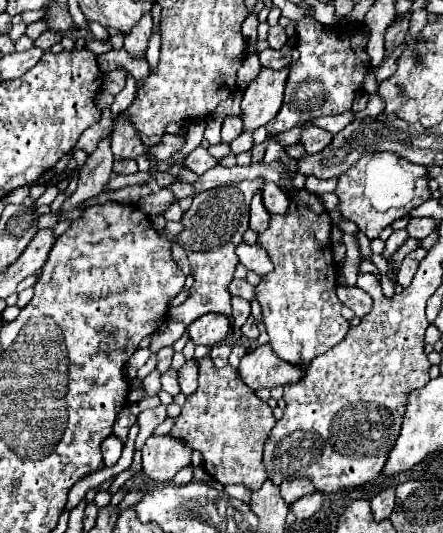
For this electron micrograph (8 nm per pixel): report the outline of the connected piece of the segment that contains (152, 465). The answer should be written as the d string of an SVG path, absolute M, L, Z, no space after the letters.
M170 434L150 436L142 446L142 470L156 482L172 480L182 468L194 468L190 464L192 448Z

